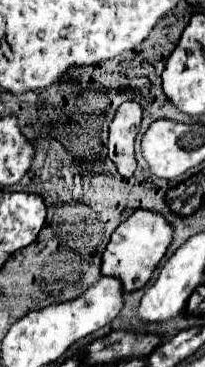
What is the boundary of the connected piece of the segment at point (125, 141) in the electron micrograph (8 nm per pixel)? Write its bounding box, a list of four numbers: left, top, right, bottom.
[108,101,142,177]

